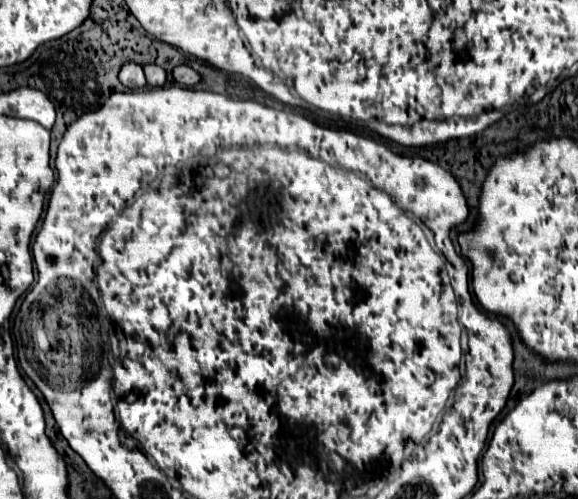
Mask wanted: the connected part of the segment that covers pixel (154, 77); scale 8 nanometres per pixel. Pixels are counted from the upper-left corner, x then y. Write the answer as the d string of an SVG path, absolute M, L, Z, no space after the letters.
M144 65L144 73L148 79L148 85L152 87L162 87L166 83L166 71L158 65Z

